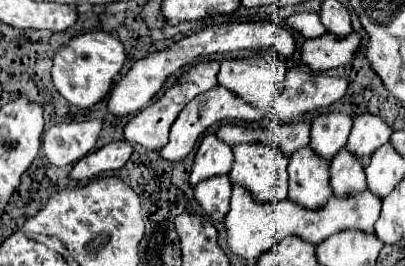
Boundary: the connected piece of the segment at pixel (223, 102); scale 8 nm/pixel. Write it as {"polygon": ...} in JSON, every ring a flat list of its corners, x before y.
{"polygon":[[218,85,202,95,198,95,198,99,192,99,190,103,186,103,186,107,180,111,178,119,174,121,172,129,170,129,170,141,166,143,166,147,160,149,160,155,168,161,180,161,184,159,196,145,198,137,208,129,212,127,214,123,220,123,220,121,258,121,264,117,264,111,260,107,254,107,252,103,246,103,244,99,238,99,238,95,234,95,232,91,226,91,226,87]]}

